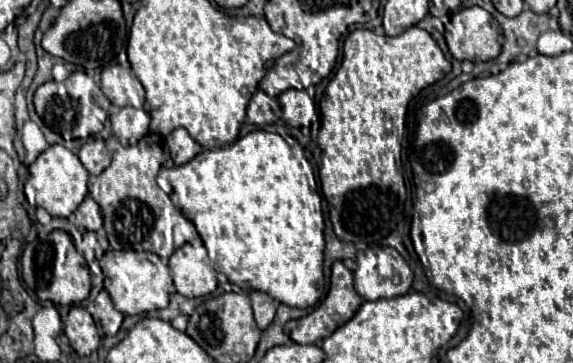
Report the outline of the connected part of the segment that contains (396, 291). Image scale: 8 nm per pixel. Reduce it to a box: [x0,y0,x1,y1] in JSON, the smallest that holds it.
[354,247,412,301]

